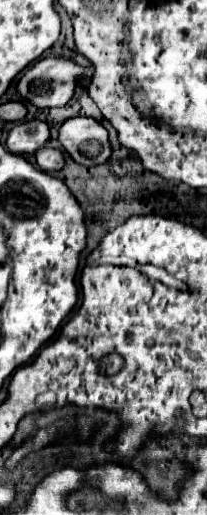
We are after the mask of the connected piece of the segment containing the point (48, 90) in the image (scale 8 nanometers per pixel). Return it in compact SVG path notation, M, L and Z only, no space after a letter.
M44 57L36 61L18 81L18 93L36 107L66 105L84 77L86 67L64 57Z

